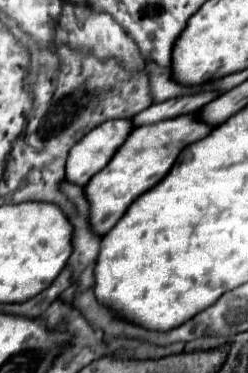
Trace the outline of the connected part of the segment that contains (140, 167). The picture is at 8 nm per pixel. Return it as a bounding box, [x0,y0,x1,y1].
[85,112,213,236]

